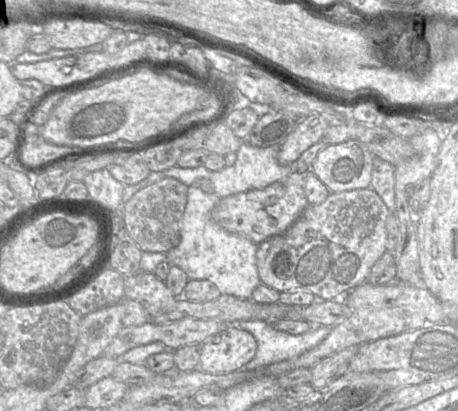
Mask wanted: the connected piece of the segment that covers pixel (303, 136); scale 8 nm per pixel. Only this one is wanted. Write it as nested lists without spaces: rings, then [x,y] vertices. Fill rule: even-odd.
[[[320,114],[309,115],[298,120],[296,128],[280,145],[278,162],[290,166],[312,145],[322,140],[329,122]]]

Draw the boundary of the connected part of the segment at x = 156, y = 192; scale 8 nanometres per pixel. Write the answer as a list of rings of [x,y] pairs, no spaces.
[[[166,177],[136,192],[123,204],[123,219],[129,236],[143,252],[165,253],[180,242],[181,221],[188,199],[188,186]]]

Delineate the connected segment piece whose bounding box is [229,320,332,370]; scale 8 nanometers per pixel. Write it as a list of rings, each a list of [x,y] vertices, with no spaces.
[[[259,320],[233,322],[229,327],[245,330],[257,341],[254,358],[242,368],[247,370],[262,369],[270,364],[295,358],[319,345],[332,329],[314,326],[304,334],[292,335],[276,330],[272,323]]]

